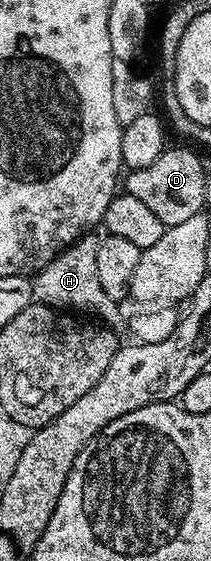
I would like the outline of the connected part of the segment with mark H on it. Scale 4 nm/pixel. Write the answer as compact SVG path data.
M83 233L70 247L57 253L51 262L40 272L33 275L32 297L35 303L50 305L57 310L79 312L78 310L94 310L100 313L99 319L113 332L123 333L128 326L123 305L106 294L99 285L98 246L101 239L95 233Z

